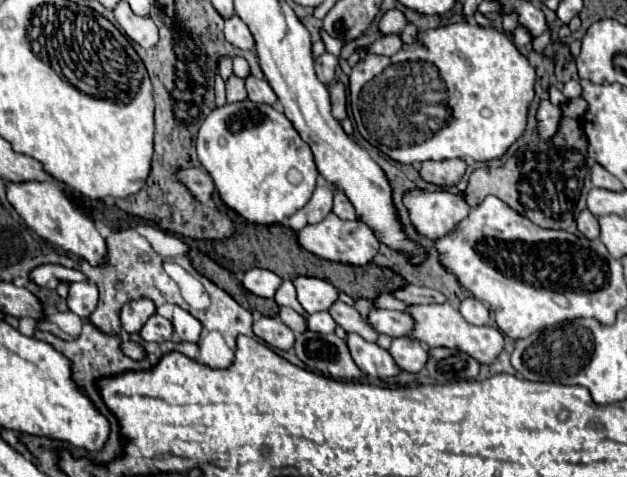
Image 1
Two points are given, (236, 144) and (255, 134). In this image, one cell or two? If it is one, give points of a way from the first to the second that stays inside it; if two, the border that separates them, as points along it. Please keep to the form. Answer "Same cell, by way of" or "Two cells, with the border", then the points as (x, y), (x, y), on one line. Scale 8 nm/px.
Same cell, by way of (244, 146)

